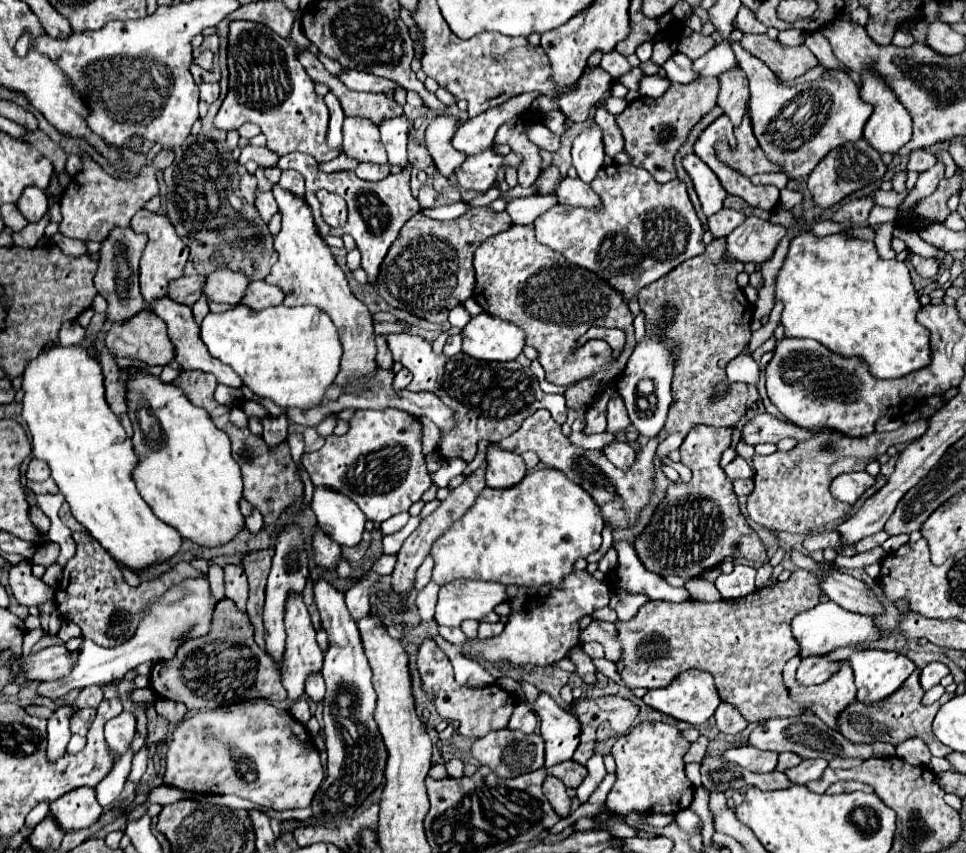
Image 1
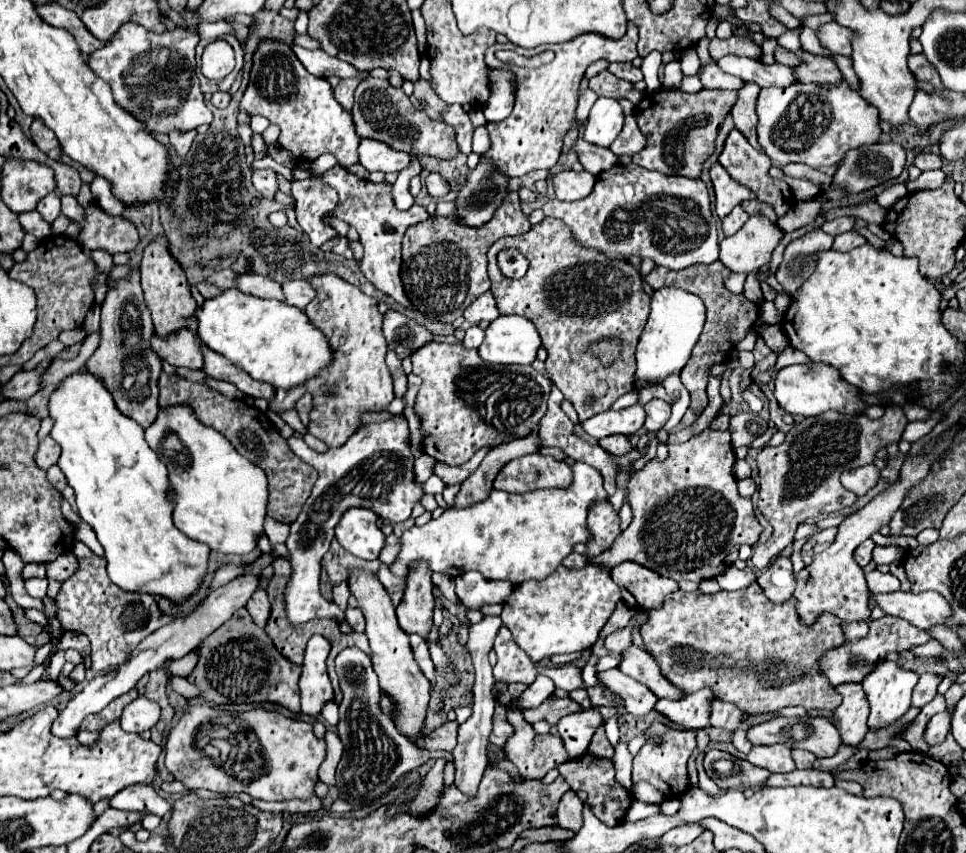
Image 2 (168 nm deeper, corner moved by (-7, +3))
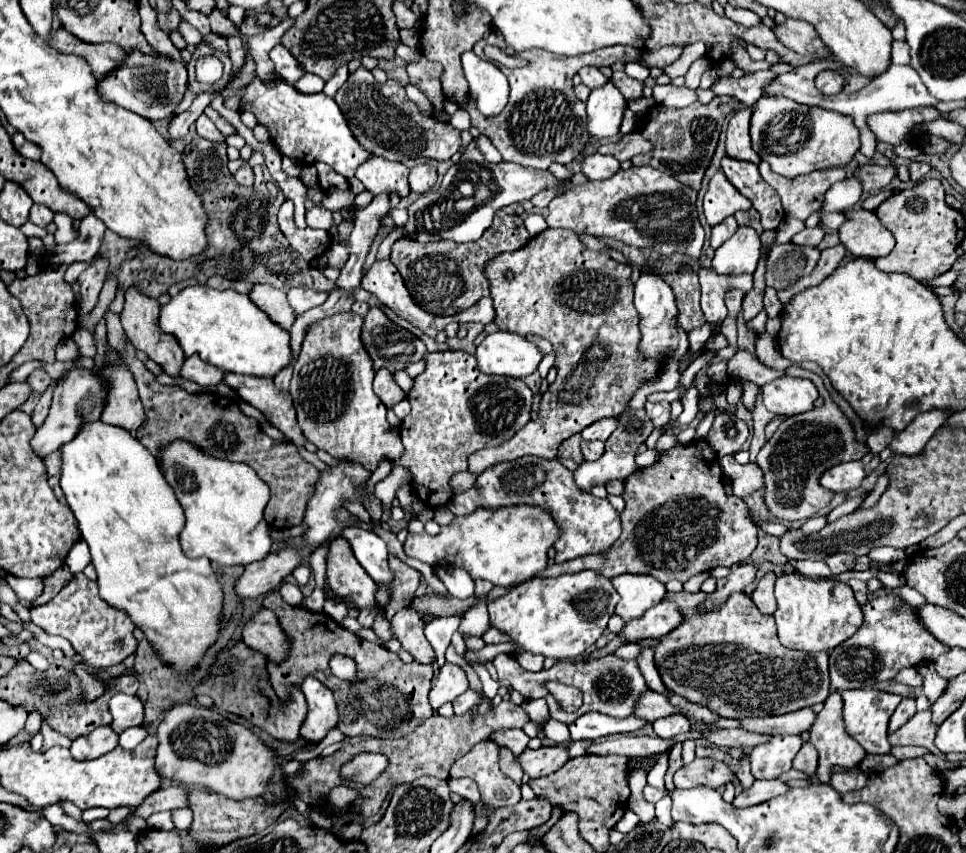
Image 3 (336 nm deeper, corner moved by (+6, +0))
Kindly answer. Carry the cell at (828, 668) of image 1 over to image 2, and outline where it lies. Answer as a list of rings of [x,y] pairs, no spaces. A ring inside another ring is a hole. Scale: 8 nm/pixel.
[[[885,615],[879,621],[871,621],[869,625],[869,637],[861,639],[861,641],[851,641],[851,643],[843,643],[837,649],[827,649],[821,659],[819,659],[819,671],[821,675],[831,683],[831,685],[841,685],[841,683],[857,683],[861,681],[861,677],[865,677],[865,673],[869,673],[869,669],[873,669],[873,665],[881,659],[885,659],[887,653],[899,653],[899,651],[907,651],[913,645],[923,645],[931,639],[931,635],[927,631],[921,631],[913,625],[909,625],[903,619]]]

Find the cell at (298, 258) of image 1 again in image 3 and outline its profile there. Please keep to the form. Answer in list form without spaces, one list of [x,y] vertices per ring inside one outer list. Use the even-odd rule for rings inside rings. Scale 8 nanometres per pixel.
[[[342,312],[314,324],[304,338],[302,352],[294,364],[290,394],[304,436],[336,460],[348,460],[374,472],[388,458],[396,460],[404,448],[400,434],[386,420],[386,406],[372,390],[374,368],[360,340],[362,316]]]

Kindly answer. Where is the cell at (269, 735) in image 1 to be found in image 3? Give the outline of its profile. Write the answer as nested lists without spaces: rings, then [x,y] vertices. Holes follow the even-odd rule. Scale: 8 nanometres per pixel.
[[[178,704],[170,708],[158,726],[158,740],[156,770],[160,776],[172,778],[184,786],[206,786],[234,800],[262,796],[274,772],[274,752],[256,734],[202,706]]]

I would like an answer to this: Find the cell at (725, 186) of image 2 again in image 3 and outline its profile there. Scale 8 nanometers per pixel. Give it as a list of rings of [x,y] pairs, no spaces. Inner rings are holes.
[[[716,172],[710,180],[708,192],[704,196],[704,214],[710,226],[720,224],[724,218],[732,216],[738,210],[750,210],[752,204],[746,196],[742,196],[724,176],[724,172]]]

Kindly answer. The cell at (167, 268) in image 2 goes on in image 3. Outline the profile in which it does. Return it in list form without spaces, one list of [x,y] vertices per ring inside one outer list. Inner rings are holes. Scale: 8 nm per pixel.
[[[132,288],[132,292],[126,294],[124,312],[120,316],[124,332],[126,332],[128,340],[132,342],[132,346],[136,350],[142,350],[150,360],[154,360],[164,370],[164,374],[168,374],[172,378],[180,378],[180,364],[184,364],[184,352],[180,350],[180,346],[176,346],[176,340],[172,340],[172,336],[164,336],[164,332],[160,332],[160,326],[156,324],[158,312],[160,312],[158,300],[148,298],[148,296],[136,292],[136,288]]]

